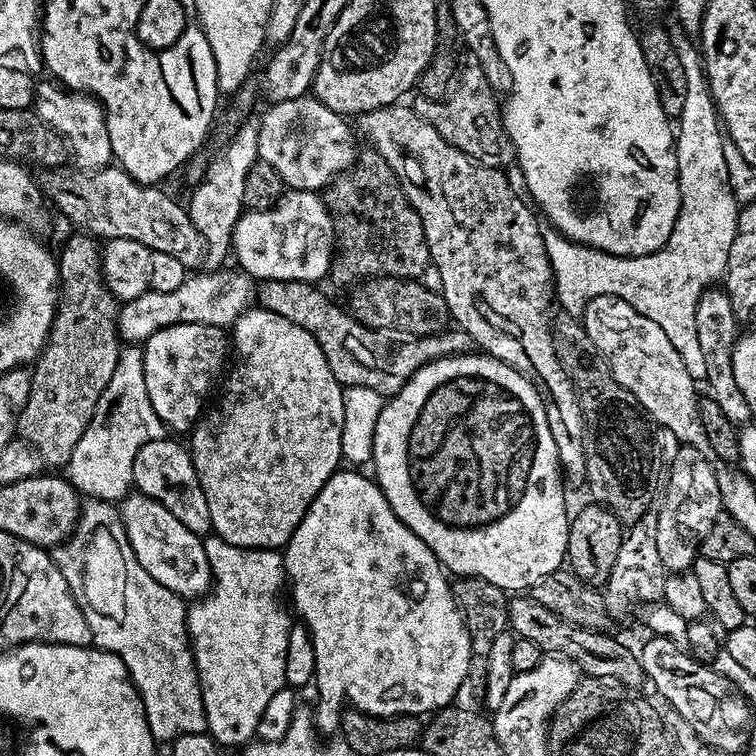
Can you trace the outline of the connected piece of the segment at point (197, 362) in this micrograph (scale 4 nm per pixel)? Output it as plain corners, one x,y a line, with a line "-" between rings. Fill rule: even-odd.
209,324
166,326
155,332
149,340
143,341
142,351
144,381
154,412
158,414
165,429
191,433
196,421
206,411
216,379
218,384
225,371
224,359
228,352
230,356
230,340
225,329

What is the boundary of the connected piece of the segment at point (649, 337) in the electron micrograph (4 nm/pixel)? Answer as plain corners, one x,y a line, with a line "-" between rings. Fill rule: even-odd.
599,296
591,300
584,307
582,323
586,334
590,334
590,342
594,342
594,346
610,366
616,381
626,390
630,390
634,398
638,398
645,413
659,427
669,428
680,439
681,445
697,448
703,456
711,457
710,442
706,442
706,430
702,430
700,405
698,395
696,396
697,381
693,380
692,375
686,370
678,350
674,350
674,345
670,343
670,338
666,338
666,330
662,330
658,322
646,318
646,314
634,310
630,302
622,302
622,298
617,296

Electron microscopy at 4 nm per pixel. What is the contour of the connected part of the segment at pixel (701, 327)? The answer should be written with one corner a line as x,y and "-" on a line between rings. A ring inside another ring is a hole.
709,286
698,300
698,310
694,314
698,329
698,342
702,355
706,361
704,380
708,384
707,395
714,402
730,422
737,426
744,426
753,419
750,406
746,406
746,397
742,390
738,390
738,381
734,378
734,346
742,331
734,314
734,306
730,302
727,292
720,286

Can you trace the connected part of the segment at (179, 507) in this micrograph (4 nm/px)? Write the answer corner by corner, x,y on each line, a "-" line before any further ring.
171,438
146,442
146,446
138,450
138,458
134,458
132,482
137,493
161,503
187,530
192,530
201,538
212,532
210,506
206,506
206,494
202,494
192,453
185,445
183,448
178,441

